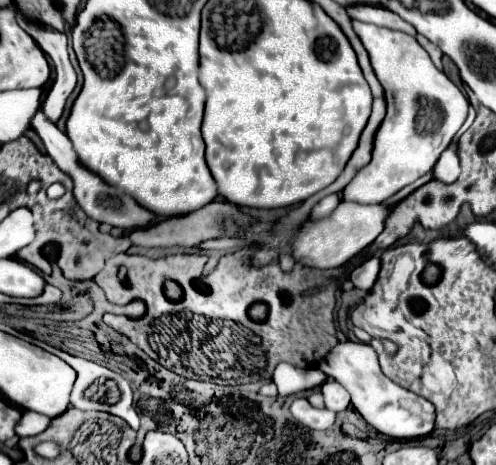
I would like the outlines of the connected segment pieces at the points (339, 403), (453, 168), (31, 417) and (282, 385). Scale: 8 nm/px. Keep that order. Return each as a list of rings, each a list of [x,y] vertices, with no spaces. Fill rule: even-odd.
[[[328,378],[328,382],[320,388],[322,394],[324,394],[324,404],[328,410],[334,410],[334,412],[342,412],[348,408],[350,404],[350,394],[346,392],[344,386],[340,386],[336,380]]]
[[[452,142],[438,158],[434,170],[432,170],[432,180],[440,182],[454,182],[460,174],[458,166],[458,142]]]
[[[24,410],[22,417],[15,427],[15,433],[20,437],[36,436],[42,434],[48,426],[50,426],[52,418],[32,412],[32,410]]]
[[[280,362],[274,370],[274,382],[278,386],[278,396],[292,396],[298,392],[312,390],[316,386],[322,386],[326,382],[326,374],[320,368],[314,370],[302,370],[288,362]]]

